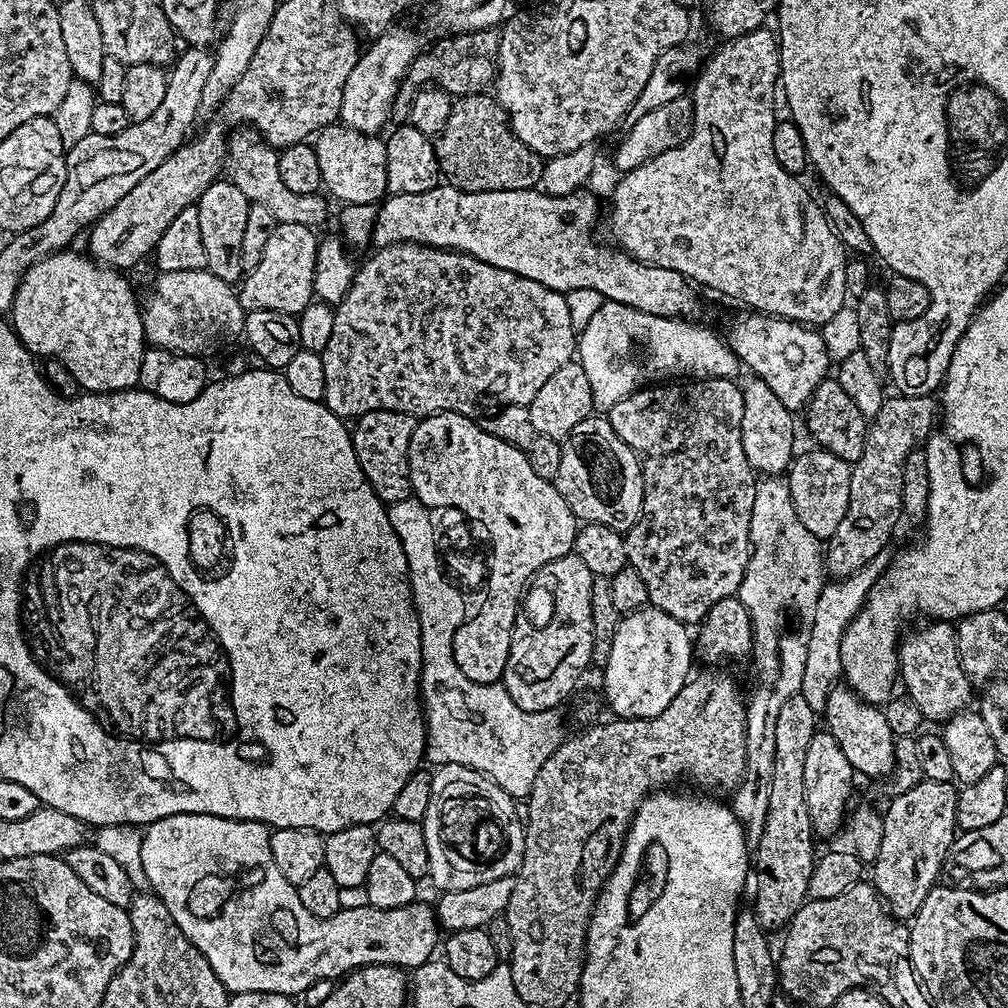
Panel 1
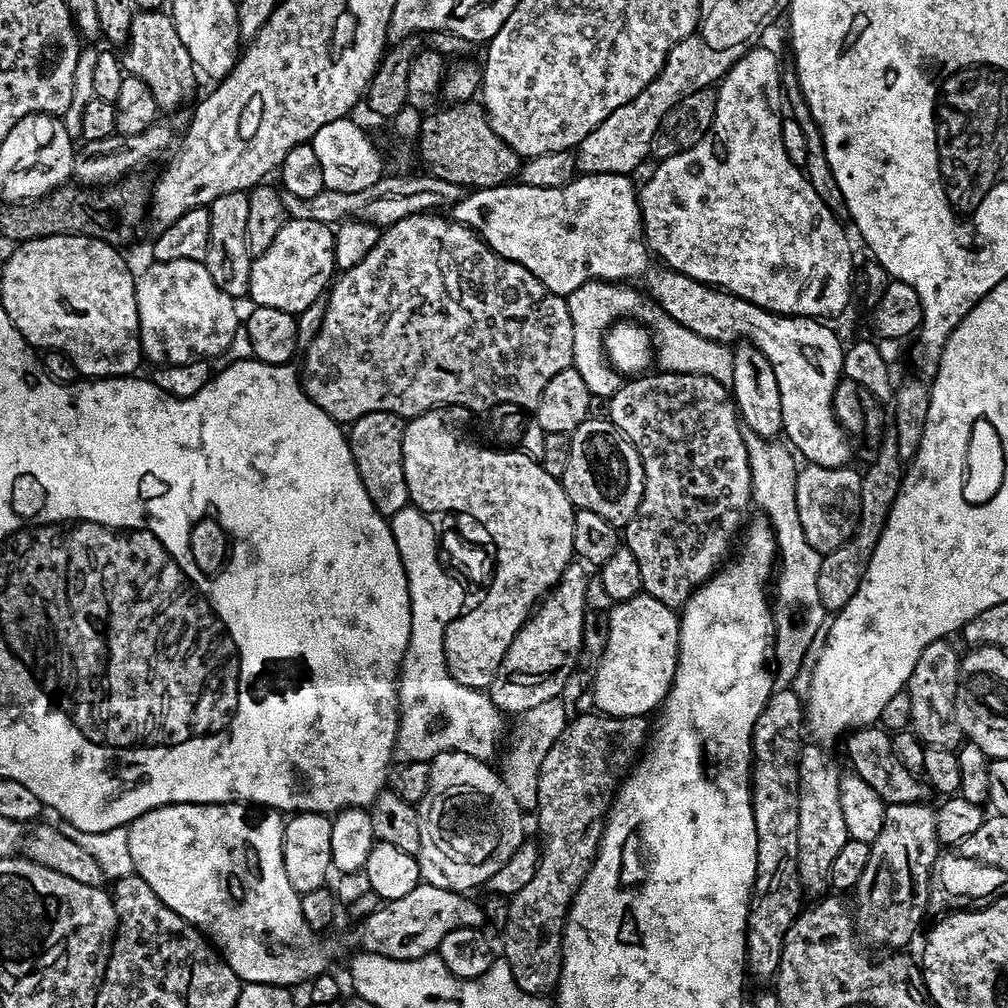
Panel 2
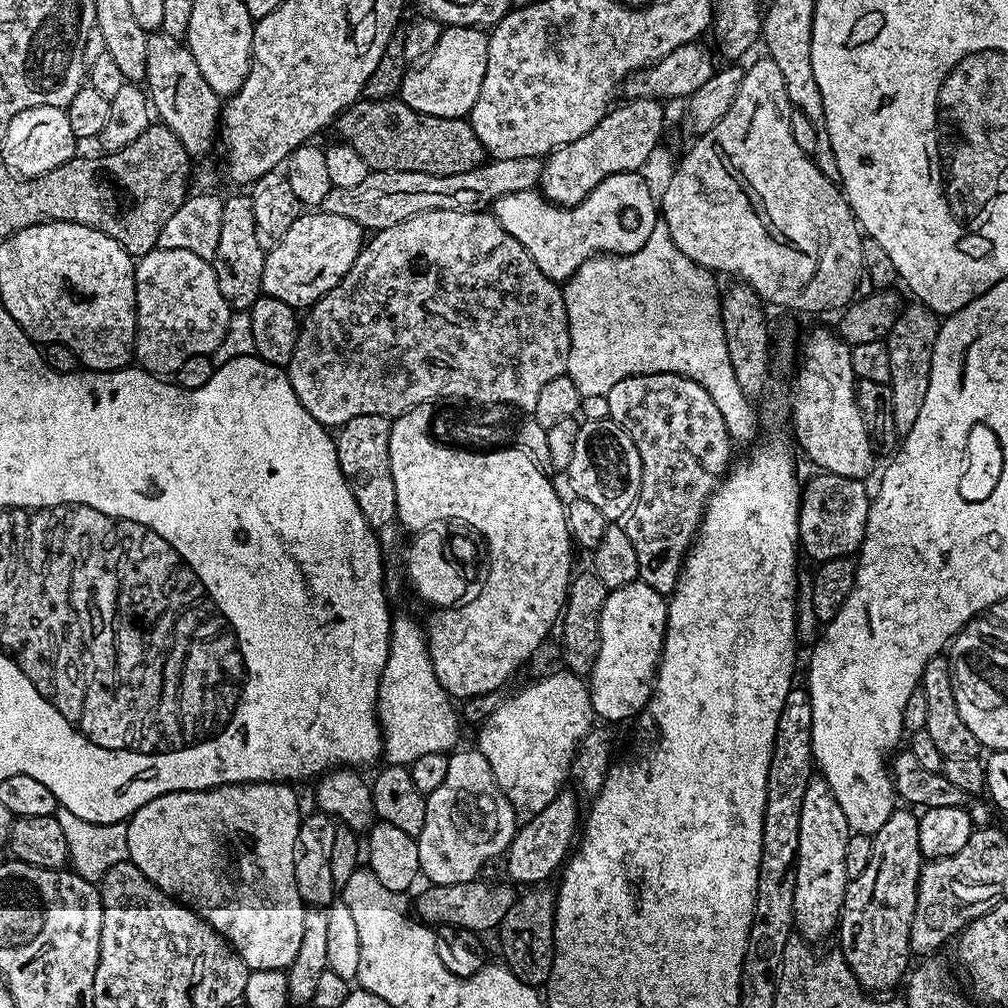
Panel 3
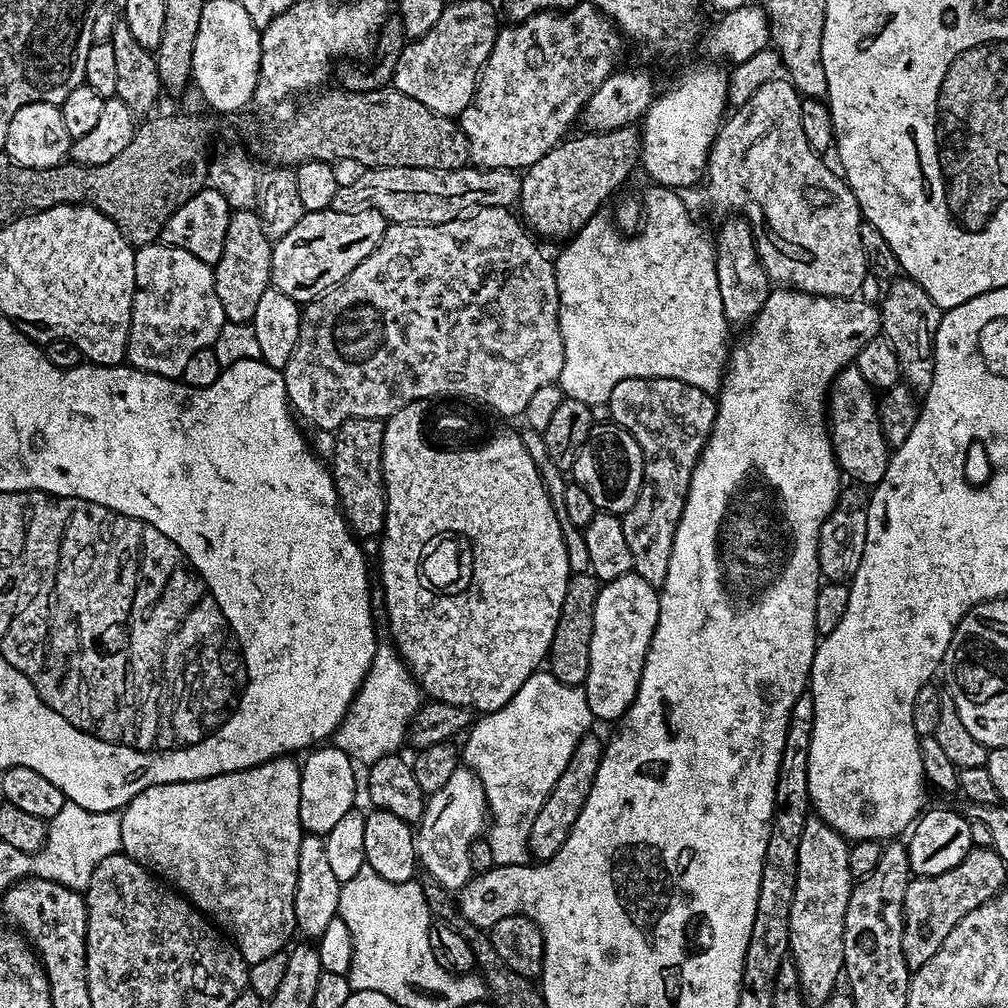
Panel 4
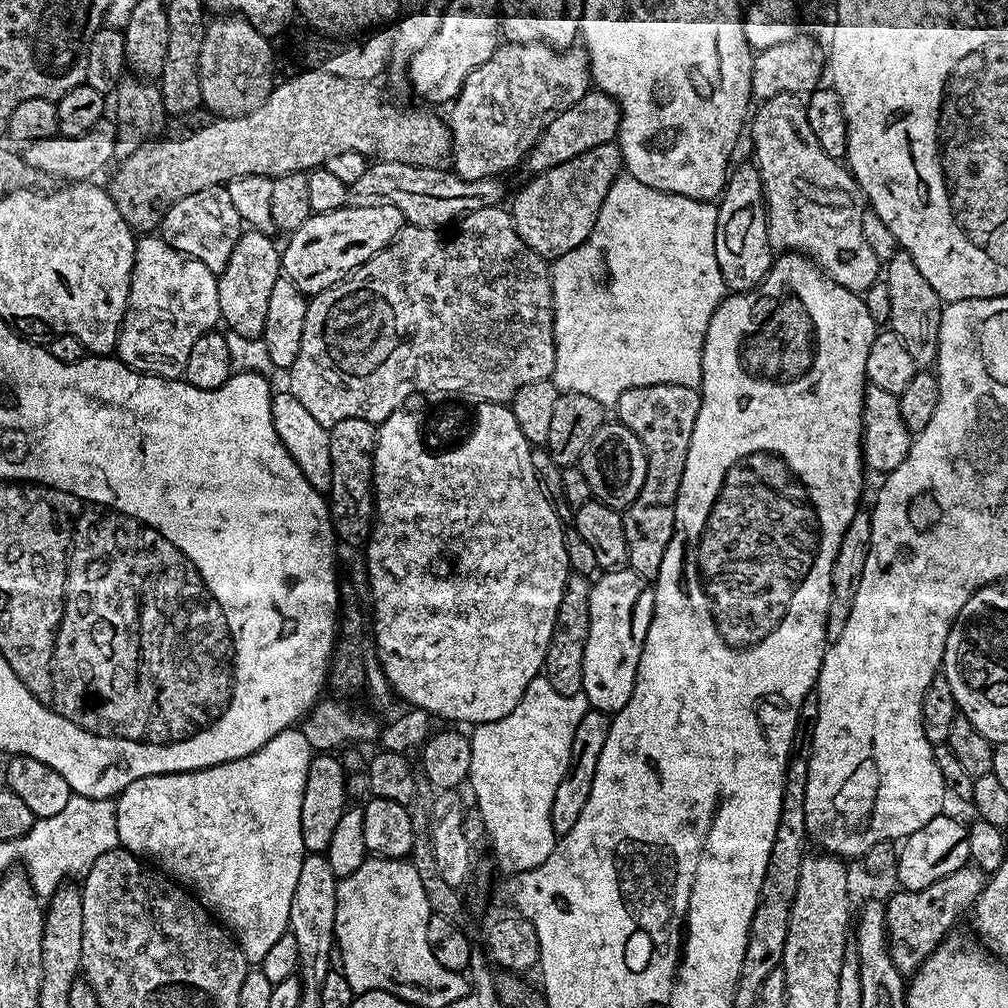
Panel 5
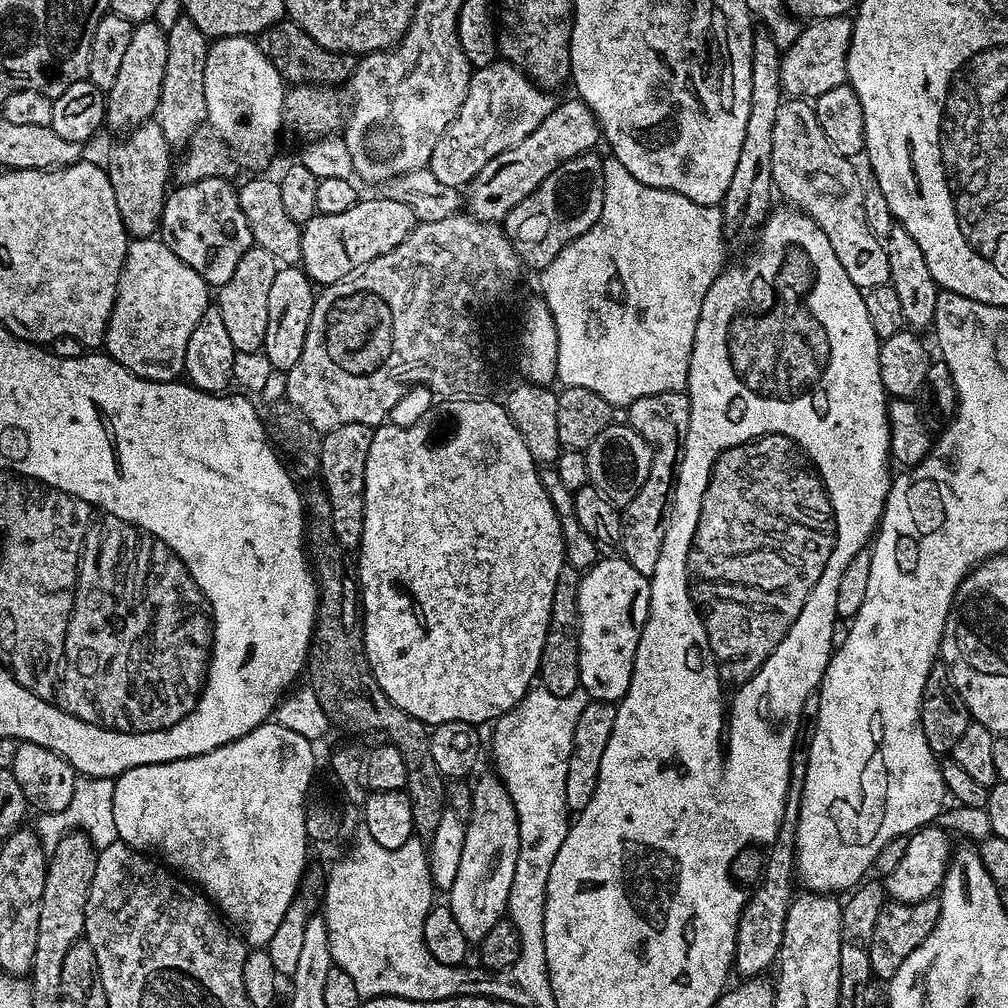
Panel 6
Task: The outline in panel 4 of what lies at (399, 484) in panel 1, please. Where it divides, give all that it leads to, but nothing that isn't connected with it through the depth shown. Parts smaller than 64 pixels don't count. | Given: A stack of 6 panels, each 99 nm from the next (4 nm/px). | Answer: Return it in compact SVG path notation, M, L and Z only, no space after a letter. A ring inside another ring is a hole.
M350 418L335 429L336 441L332 444L330 471L340 508L348 520L348 527L357 537L379 537L386 522L386 494L384 493L384 471L382 470L382 438L385 421L374 418Z

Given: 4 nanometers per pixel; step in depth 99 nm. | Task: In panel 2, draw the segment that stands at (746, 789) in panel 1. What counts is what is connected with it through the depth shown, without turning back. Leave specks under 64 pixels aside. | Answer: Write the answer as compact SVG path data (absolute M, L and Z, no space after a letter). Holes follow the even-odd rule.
M745 431L746 454L750 462L752 479L752 499L755 507L760 507L763 519L768 521L776 536L776 554L778 567L774 572L776 592L771 597L772 621L776 635L774 649L774 672L781 685L788 686L800 672L812 643L819 641L826 624L826 613L822 598L818 594L818 566L822 553L814 550L806 542L806 533L802 531L802 522L798 519L796 501L797 457L787 443L776 438L765 438Z

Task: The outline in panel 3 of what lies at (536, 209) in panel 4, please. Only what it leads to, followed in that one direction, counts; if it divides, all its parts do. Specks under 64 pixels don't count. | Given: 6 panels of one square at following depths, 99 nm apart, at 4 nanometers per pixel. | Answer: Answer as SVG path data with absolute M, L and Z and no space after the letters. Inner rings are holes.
M631 100L621 108L613 107L582 138L557 148L544 160L539 191L545 199L561 208L572 208L584 201L606 178L619 172L640 172L652 156L664 132L664 112L655 100Z

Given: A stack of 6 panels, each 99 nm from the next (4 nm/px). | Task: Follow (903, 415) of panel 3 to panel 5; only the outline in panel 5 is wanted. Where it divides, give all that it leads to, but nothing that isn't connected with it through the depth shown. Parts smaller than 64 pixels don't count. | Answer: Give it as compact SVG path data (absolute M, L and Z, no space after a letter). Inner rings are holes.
M897 249L894 256L886 262L884 281L890 297L889 329L902 338L903 345L914 358L917 367L926 368L936 360L937 336L940 333L941 310L944 302L926 282L913 258L904 249Z

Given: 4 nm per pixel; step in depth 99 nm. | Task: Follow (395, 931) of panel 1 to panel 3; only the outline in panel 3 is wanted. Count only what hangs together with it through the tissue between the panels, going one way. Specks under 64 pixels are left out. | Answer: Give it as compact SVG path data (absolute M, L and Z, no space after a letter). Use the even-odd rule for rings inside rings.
M291 783L283 784L223 784L220 788L208 788L205 792L167 792L142 806L127 821L128 825L128 860L150 882L154 882L163 892L174 900L180 901L192 911L197 912L219 936L224 937L235 948L244 965L251 971L278 970L285 971L294 962L298 954L298 945L302 942L302 918L306 907L298 890L294 887L294 862L296 861L296 843L298 830L302 823L300 800ZM484 878L467 880L461 884L438 884L428 889L414 900L414 912L428 926L449 924L462 926L471 932L487 934L488 931L499 929L502 918L506 918L506 910L518 899L517 893L507 883L487 884Z

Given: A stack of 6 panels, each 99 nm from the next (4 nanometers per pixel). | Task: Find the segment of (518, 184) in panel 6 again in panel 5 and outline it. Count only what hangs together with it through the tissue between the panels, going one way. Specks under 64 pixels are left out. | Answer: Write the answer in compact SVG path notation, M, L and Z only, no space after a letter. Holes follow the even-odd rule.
M590 90L574 106L562 110L546 126L546 130L536 139L536 145L529 150L526 157L529 173L545 172L554 166L562 166L562 162L570 162L570 158L578 158L578 154L586 154L586 150L594 150L594 146L606 146L613 143L620 135L620 107L614 97L607 96L599 90Z

